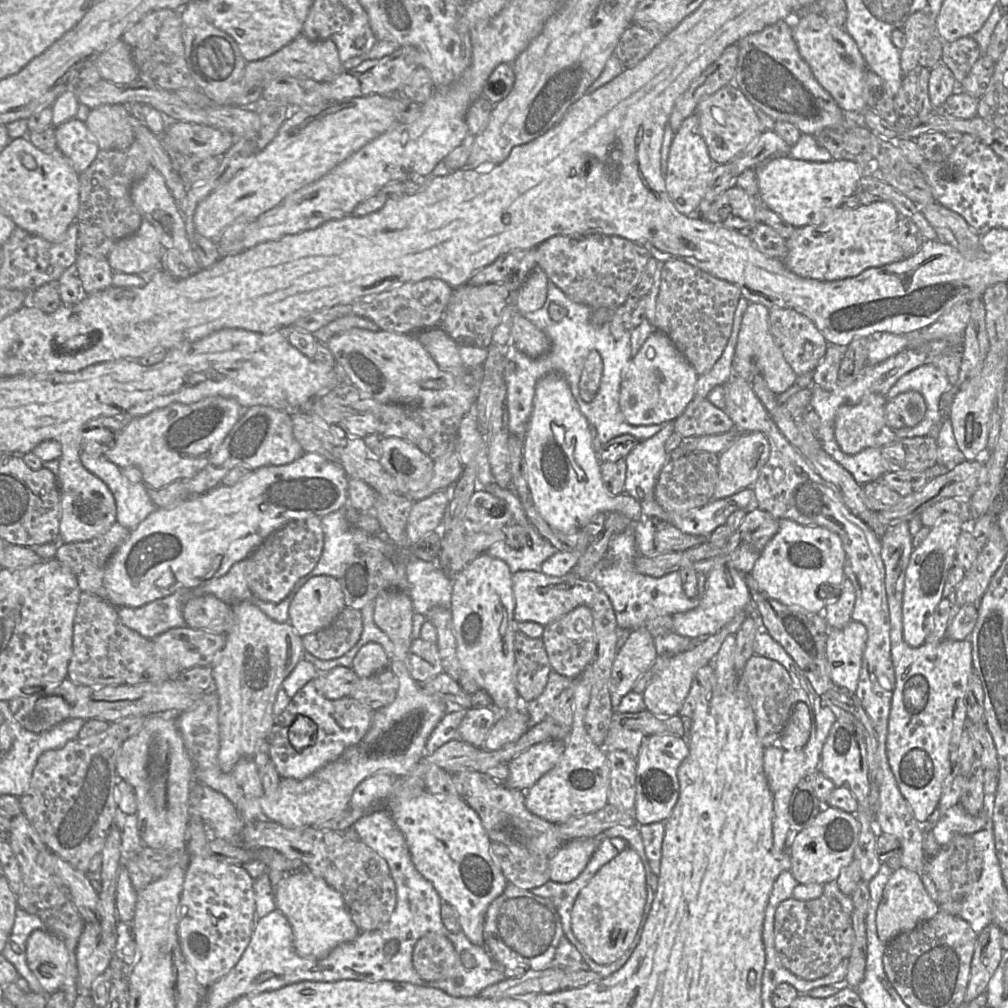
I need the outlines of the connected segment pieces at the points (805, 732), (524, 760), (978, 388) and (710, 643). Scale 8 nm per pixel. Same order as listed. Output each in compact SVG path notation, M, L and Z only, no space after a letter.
M797 701L777 744L785 750L804 747L810 737L811 723L807 705L804 702Z
M550 739L535 744L512 759L508 764L509 776L504 782L511 789L526 792L560 760L564 742Z
M989 350L981 371L968 378L954 397L947 417L951 422L957 445L967 461L982 461L990 452L987 450L989 421L1002 391L1006 370L1006 359Z
M748 608L744 611L738 612L732 621L717 633L708 635L702 642L690 649L671 655L665 668L654 674L642 693L646 710L659 716L678 715L690 691L696 672L701 667L711 662L719 652L727 636L736 635L737 631L748 616Z

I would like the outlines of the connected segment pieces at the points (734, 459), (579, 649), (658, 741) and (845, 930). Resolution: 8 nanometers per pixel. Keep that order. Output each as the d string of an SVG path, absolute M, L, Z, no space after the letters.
M746 432L718 454L718 480L713 499L730 497L752 487L770 456L770 443L761 432Z
M581 605L544 627L542 635L552 670L569 679L577 679L593 661L597 639L590 606Z
M670 734L645 736L636 757L636 802L633 814L637 825L665 822L679 798L678 769L689 754L685 737Z
M823 895L807 901L791 897L782 901L775 911L774 942L786 969L805 980L822 978L847 961L851 954L854 942L851 915L832 897Z

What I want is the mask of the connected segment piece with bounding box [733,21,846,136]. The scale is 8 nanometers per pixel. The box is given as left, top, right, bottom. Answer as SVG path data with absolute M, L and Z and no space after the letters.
M779 21L750 34L738 43L739 55L733 84L749 102L773 121L792 123L801 134L815 136L827 128L842 127L845 113L815 79L801 57L789 21Z

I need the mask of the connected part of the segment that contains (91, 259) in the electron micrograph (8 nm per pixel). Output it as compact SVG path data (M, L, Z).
M78 253L74 264L77 276L87 294L104 290L113 285L113 269L106 258Z

